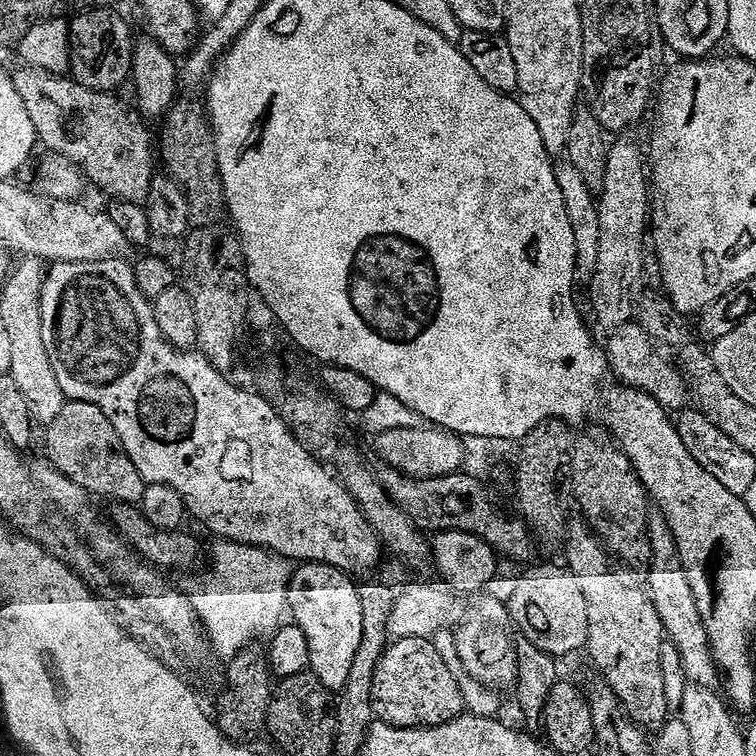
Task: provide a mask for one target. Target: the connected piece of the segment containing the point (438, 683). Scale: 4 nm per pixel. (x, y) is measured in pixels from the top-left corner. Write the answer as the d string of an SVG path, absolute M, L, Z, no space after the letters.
M402 638L392 642L388 653L383 653L380 665L373 680L373 698L375 715L385 724L393 724L395 728L433 728L439 724L449 724L465 711L465 697L452 677L450 669L444 665L440 652L433 641L428 638Z

